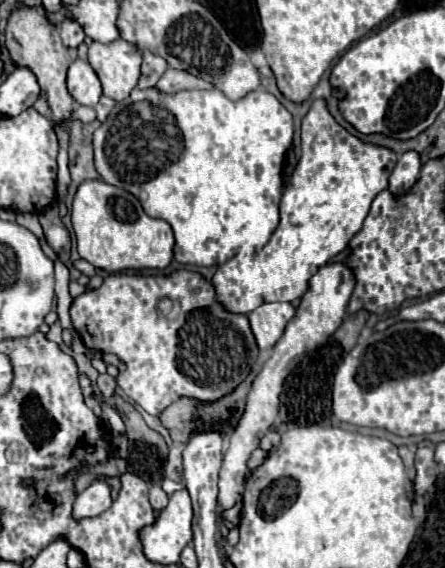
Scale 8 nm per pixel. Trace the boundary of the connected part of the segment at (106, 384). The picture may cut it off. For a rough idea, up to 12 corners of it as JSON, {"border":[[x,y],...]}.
{"border":[[101,374],[97,386],[105,398],[115,392],[115,378]]}

